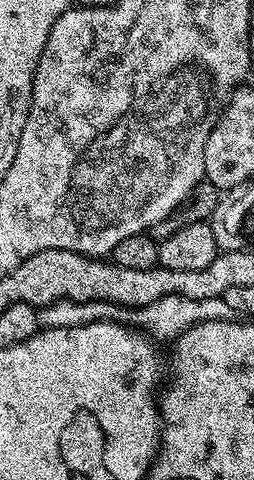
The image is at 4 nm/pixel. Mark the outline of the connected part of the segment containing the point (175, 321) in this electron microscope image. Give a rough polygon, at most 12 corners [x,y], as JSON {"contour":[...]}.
{"contour":[[161,297],[153,305],[62,299],[37,310],[43,329],[121,323],[152,340],[234,320],[223,298]]}

